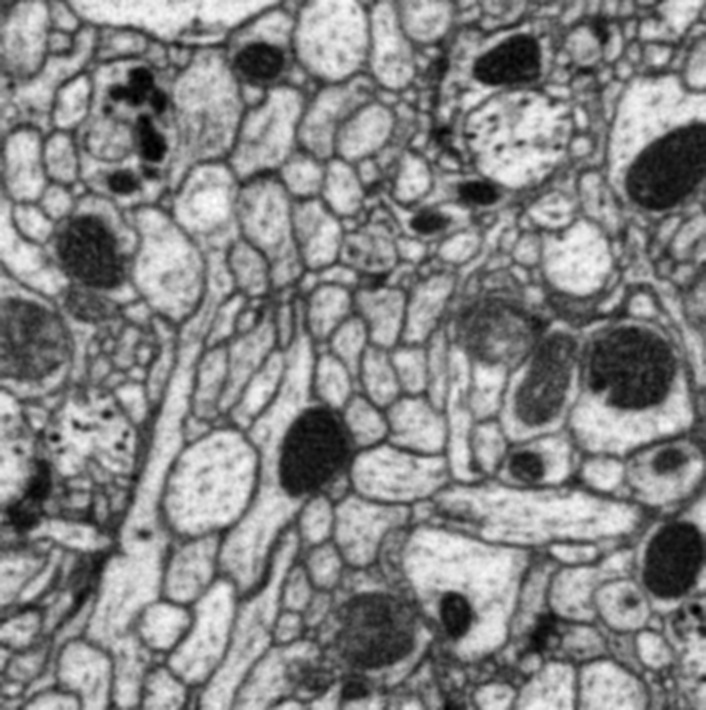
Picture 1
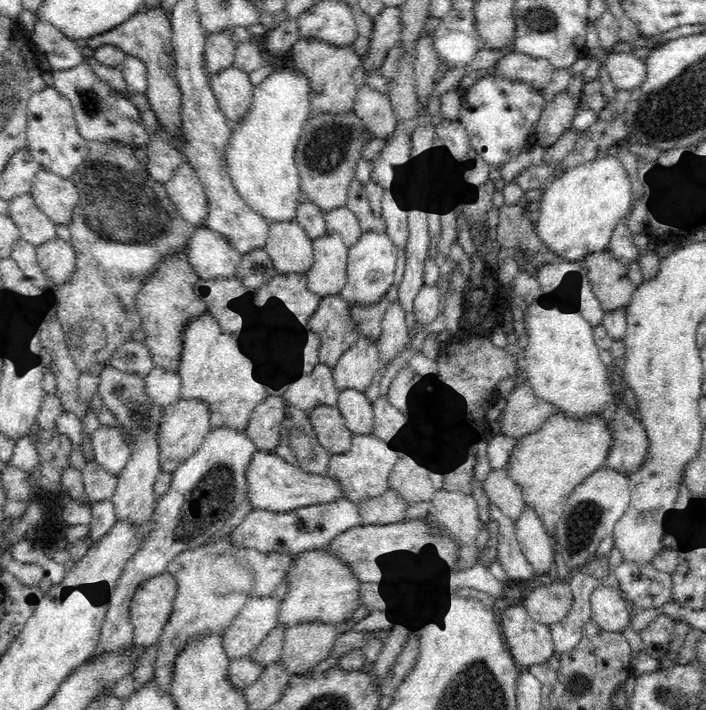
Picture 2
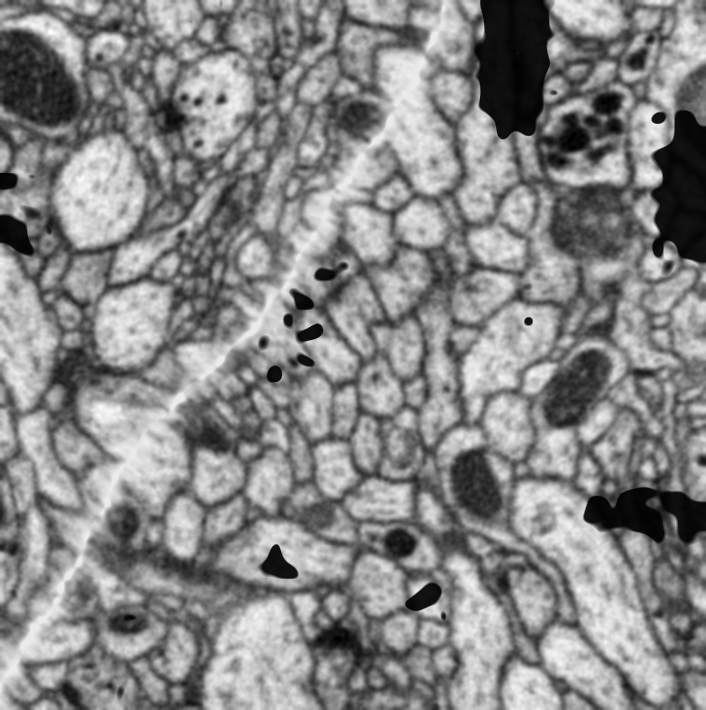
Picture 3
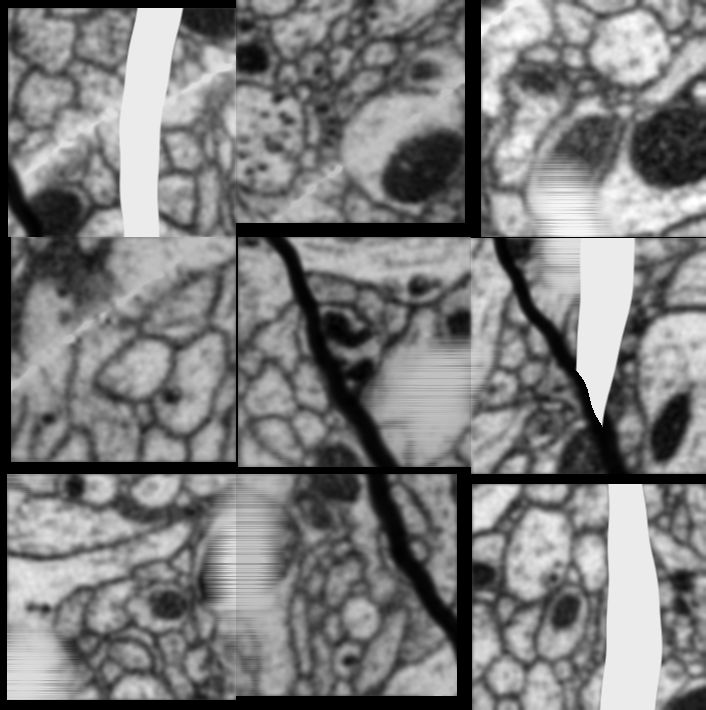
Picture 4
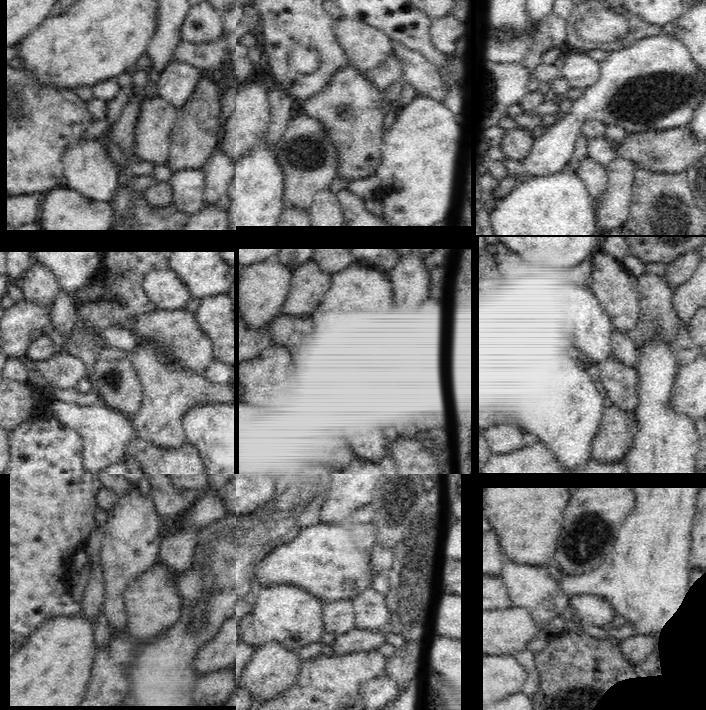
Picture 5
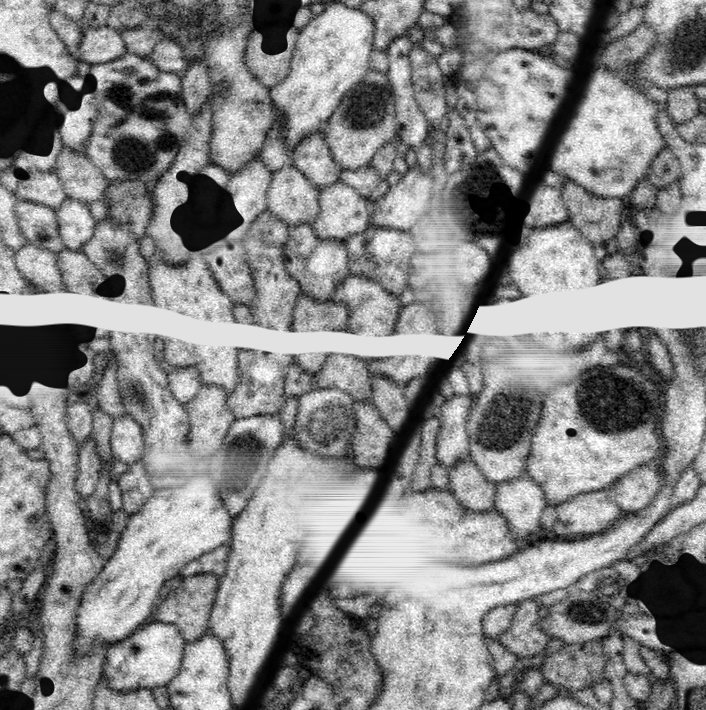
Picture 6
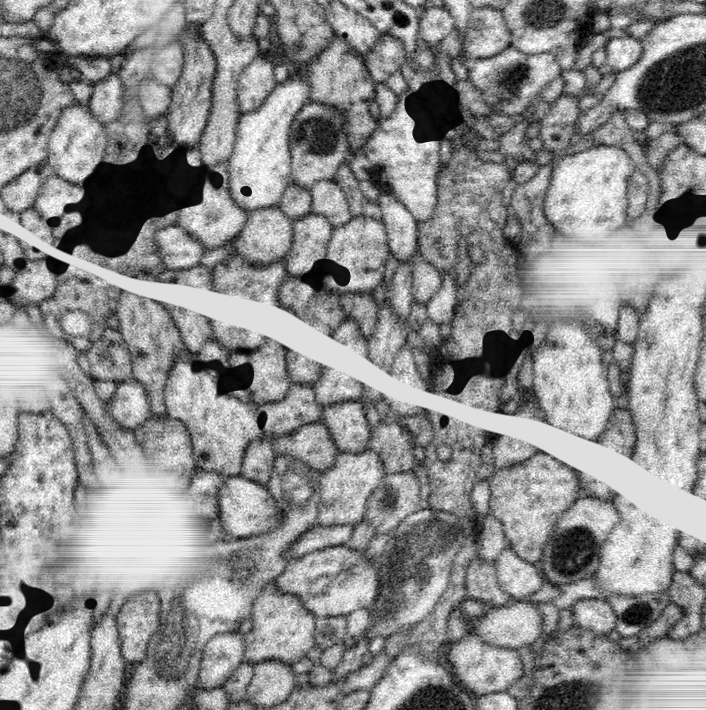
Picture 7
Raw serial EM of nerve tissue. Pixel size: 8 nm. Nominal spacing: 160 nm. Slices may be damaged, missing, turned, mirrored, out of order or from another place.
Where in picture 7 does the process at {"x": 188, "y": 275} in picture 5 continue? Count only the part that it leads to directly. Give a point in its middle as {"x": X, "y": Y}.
{"x": 209, "y": 213}

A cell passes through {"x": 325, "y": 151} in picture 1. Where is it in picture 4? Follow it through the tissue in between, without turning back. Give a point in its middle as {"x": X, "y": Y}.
{"x": 520, "y": 640}

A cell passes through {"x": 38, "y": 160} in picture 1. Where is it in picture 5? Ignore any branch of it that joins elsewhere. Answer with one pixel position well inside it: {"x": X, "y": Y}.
{"x": 39, "y": 285}

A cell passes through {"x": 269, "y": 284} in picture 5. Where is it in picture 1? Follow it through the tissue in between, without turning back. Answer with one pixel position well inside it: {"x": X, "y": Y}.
{"x": 305, "y": 177}

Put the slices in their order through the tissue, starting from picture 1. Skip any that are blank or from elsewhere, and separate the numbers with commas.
1, 4, 6, 3, 2, 7, 5

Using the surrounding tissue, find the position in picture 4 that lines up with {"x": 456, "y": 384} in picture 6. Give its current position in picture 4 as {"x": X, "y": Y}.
{"x": 503, "y": 143}

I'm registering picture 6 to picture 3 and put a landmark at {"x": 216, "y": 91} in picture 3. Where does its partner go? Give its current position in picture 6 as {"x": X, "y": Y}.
{"x": 525, "y": 92}

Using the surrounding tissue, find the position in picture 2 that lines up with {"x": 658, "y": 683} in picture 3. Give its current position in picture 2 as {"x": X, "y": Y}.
{"x": 25, "y": 678}

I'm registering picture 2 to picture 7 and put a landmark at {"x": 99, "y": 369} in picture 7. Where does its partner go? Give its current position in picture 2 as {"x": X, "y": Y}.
{"x": 110, "y": 376}

